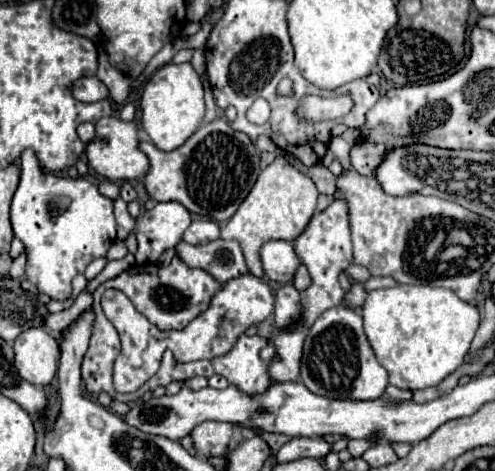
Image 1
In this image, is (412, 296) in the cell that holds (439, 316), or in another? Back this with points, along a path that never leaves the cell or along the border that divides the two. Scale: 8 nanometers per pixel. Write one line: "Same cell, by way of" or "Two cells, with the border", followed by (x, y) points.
Same cell, by way of (429, 297)

